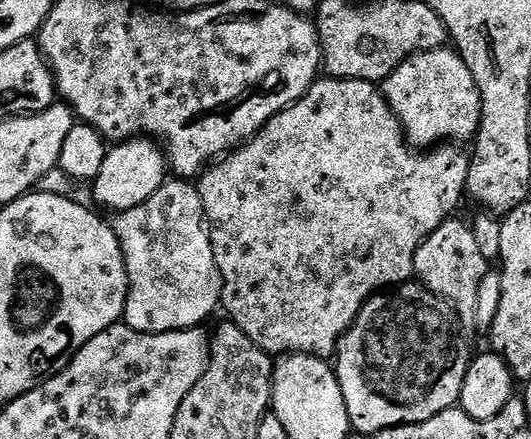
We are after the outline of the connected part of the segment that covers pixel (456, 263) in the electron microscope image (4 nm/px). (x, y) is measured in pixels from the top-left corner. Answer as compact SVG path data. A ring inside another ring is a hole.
M453 217L447 219L438 229L434 229L434 233L430 233L430 237L426 237L426 241L418 249L412 262L412 270L420 286L427 287L436 295L443 295L454 305L459 326L465 332L476 331L476 302L480 282L486 270L486 261L482 253L478 253L474 233L467 222L463 223L460 217Z

